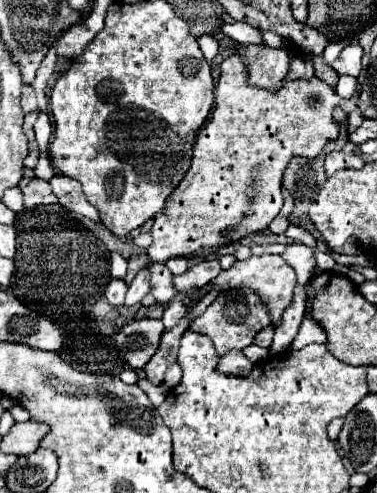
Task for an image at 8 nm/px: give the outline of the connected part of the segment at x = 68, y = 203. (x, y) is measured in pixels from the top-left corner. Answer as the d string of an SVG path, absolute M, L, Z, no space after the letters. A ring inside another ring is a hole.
M54 175L50 179L50 185L52 185L58 201L66 209L70 209L70 211L74 211L74 213L78 213L82 217L88 217L88 219L92 219L96 223L102 223L100 221L100 211L94 205L88 203L88 199L86 199L86 195L82 191L82 183L80 181L70 179L66 175Z

